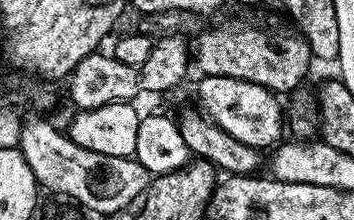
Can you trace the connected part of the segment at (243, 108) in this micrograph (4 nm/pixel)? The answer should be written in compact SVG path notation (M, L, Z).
M201 76L199 80L200 86L196 89L196 97L201 105L199 108L208 120L226 131L226 135L238 139L238 143L268 151L285 136L283 133L284 125L286 129L286 109L284 113L283 107L280 106L281 98L277 94L266 87L258 87L258 83L246 83L229 77Z

